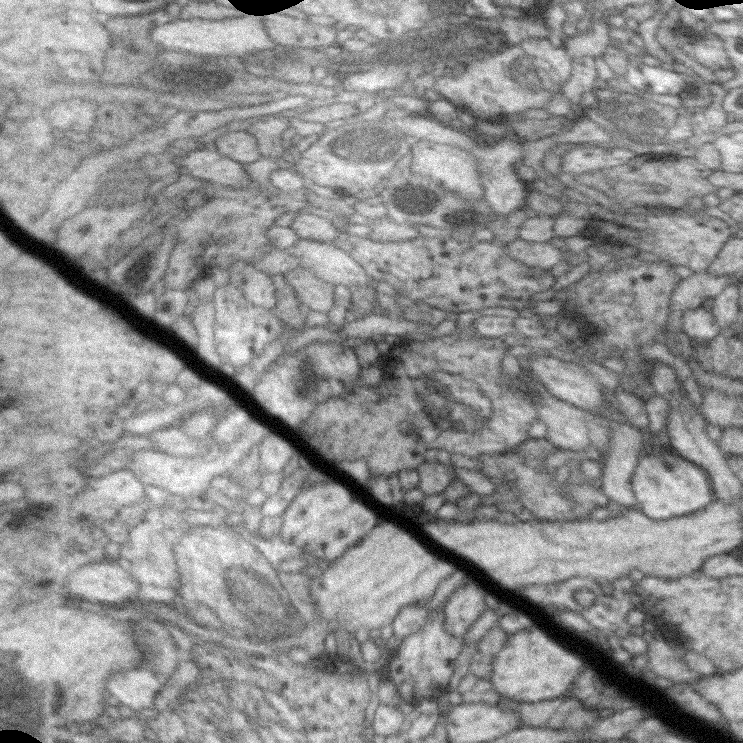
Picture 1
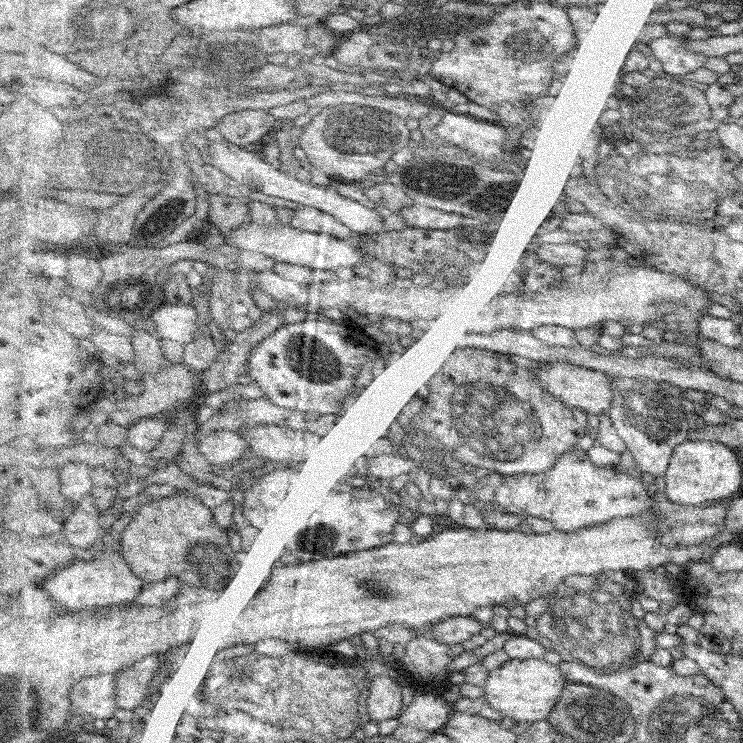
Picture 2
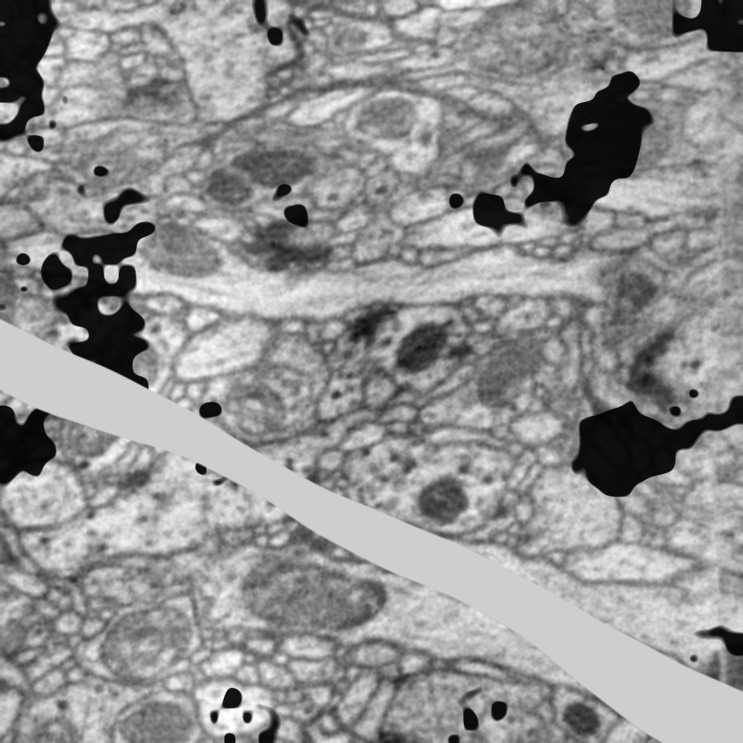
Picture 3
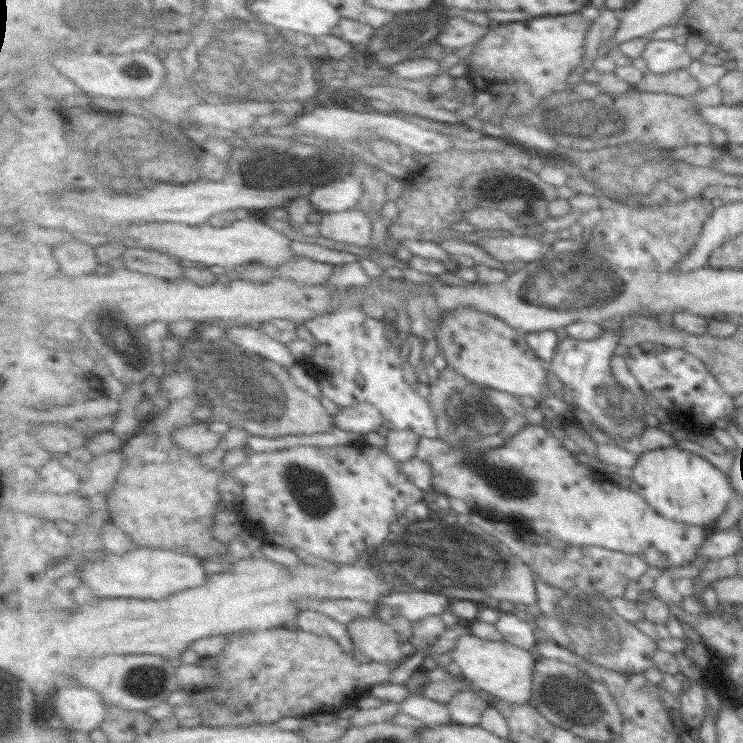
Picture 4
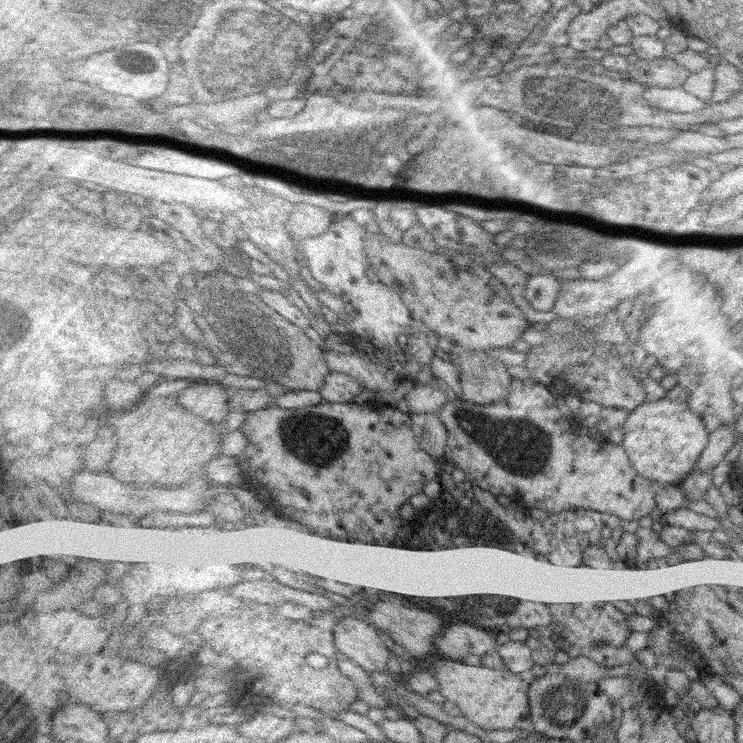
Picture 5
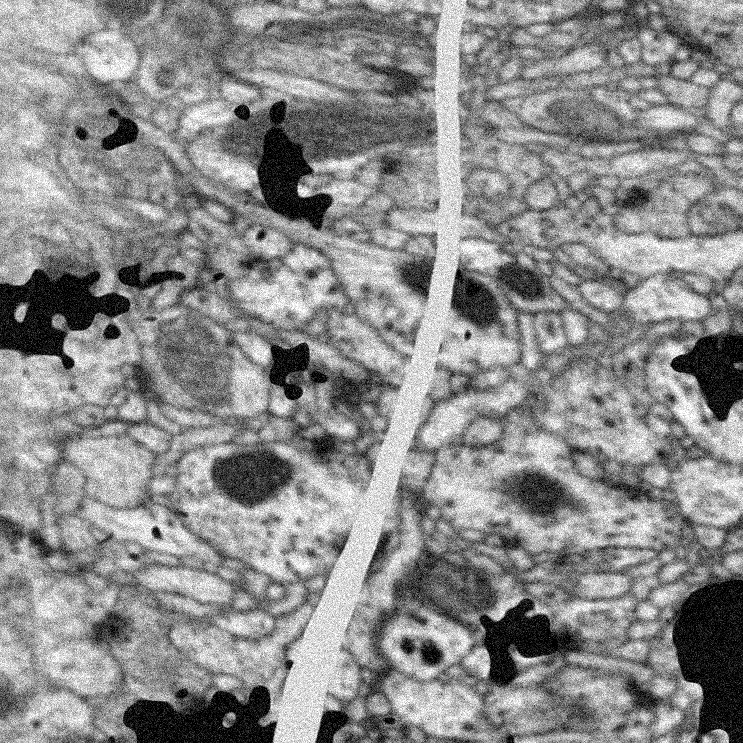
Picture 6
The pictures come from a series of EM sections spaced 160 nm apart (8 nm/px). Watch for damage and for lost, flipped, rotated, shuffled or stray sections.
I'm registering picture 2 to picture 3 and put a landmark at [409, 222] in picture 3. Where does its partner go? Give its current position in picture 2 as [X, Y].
[325, 231]

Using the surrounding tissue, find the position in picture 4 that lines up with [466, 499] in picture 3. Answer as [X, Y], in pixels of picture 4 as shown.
[300, 513]

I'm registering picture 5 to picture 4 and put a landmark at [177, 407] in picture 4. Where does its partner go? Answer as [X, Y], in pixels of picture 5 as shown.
[199, 367]

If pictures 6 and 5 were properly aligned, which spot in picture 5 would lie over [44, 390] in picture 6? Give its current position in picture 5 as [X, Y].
[67, 343]

